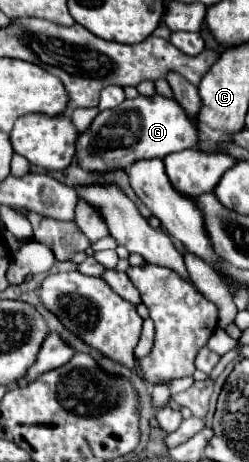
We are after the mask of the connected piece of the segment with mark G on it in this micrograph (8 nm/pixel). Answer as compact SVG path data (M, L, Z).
M139 95L137 99L125 99L119 107L107 109L95 117L91 127L79 135L77 139L77 161L83 169L87 171L111 171L111 169L125 169L137 159L163 159L169 153L175 151L185 151L187 147L197 145L197 129L189 121L189 115L175 103L175 99L163 97L163 95L153 95L153 97L143 97Z

